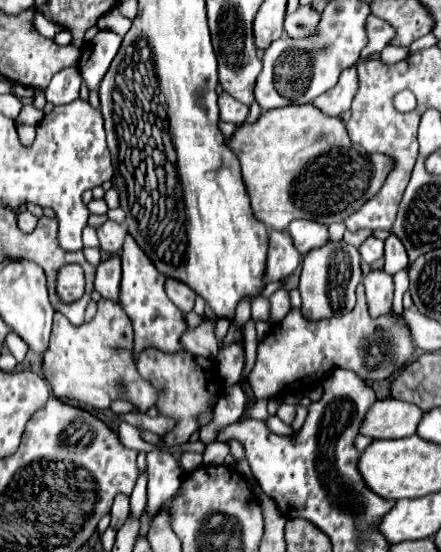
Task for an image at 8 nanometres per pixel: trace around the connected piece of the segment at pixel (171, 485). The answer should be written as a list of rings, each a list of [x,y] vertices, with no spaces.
[[[161,450],[147,454],[147,516],[153,518],[177,494],[183,470],[179,462]]]

